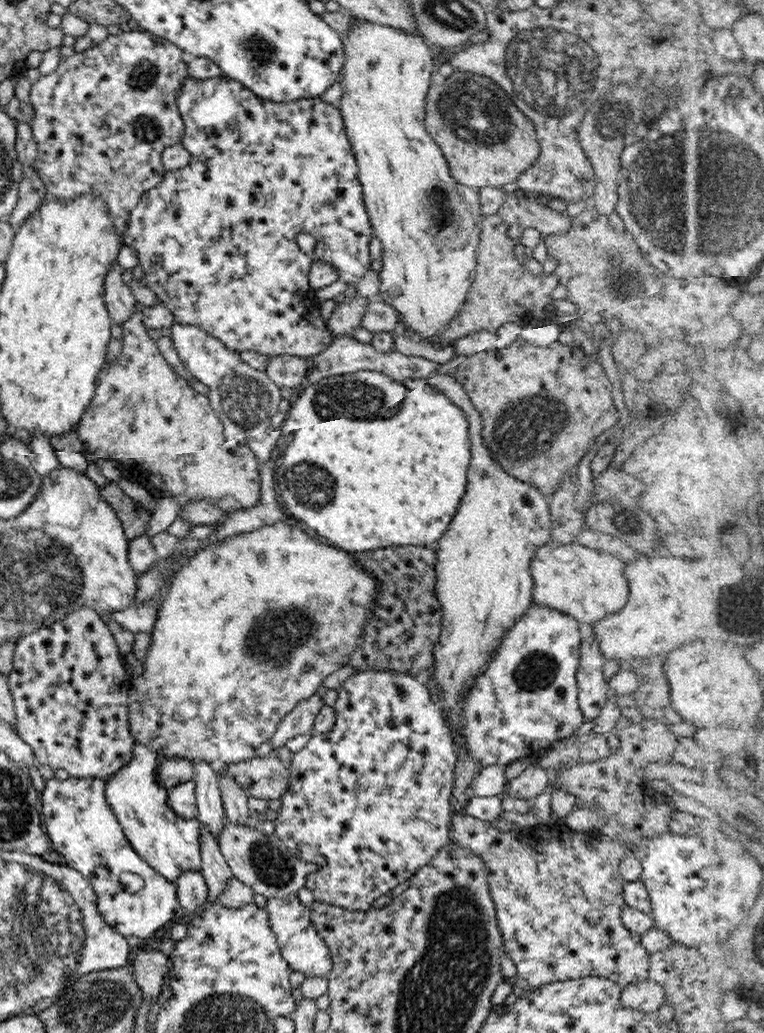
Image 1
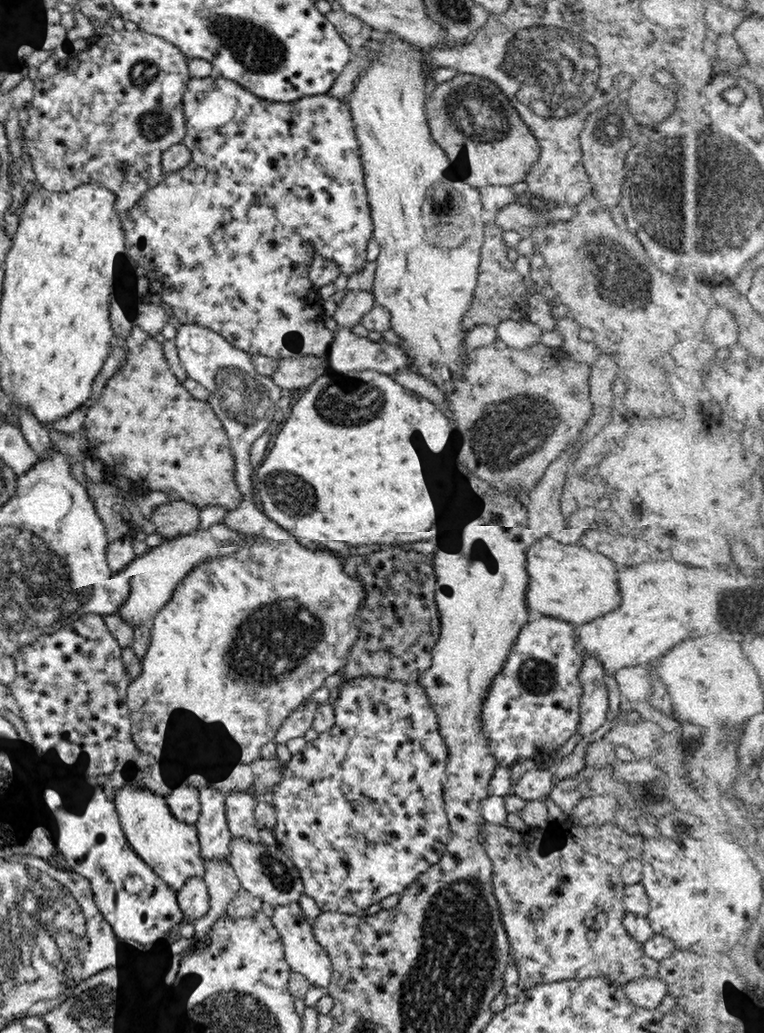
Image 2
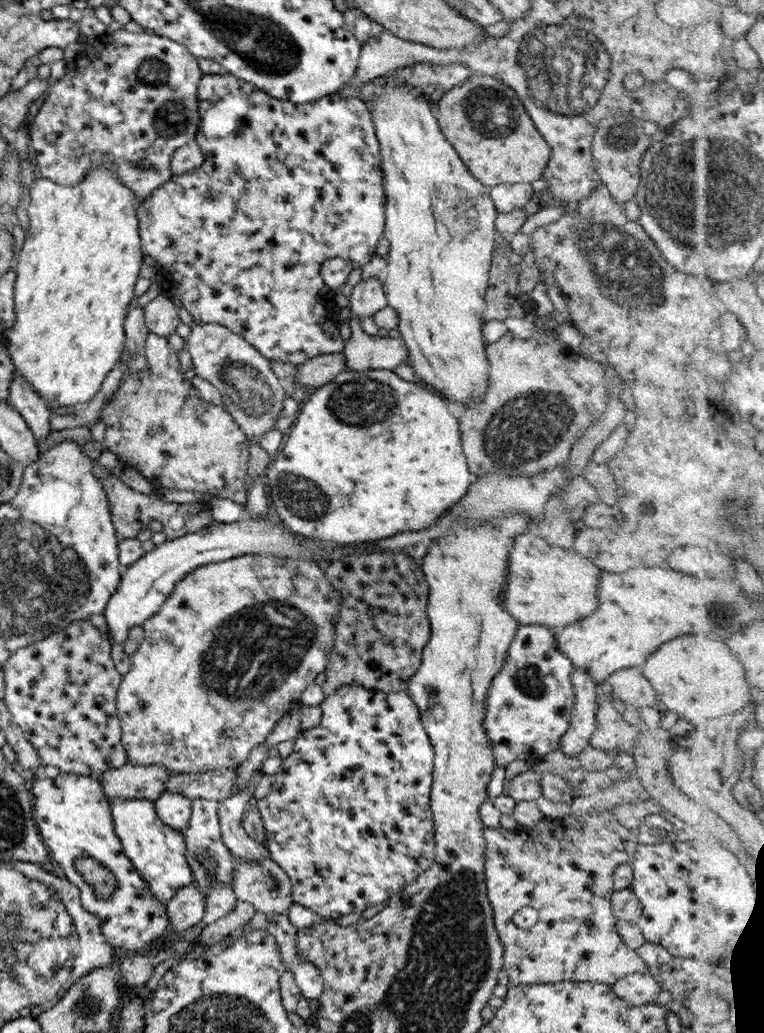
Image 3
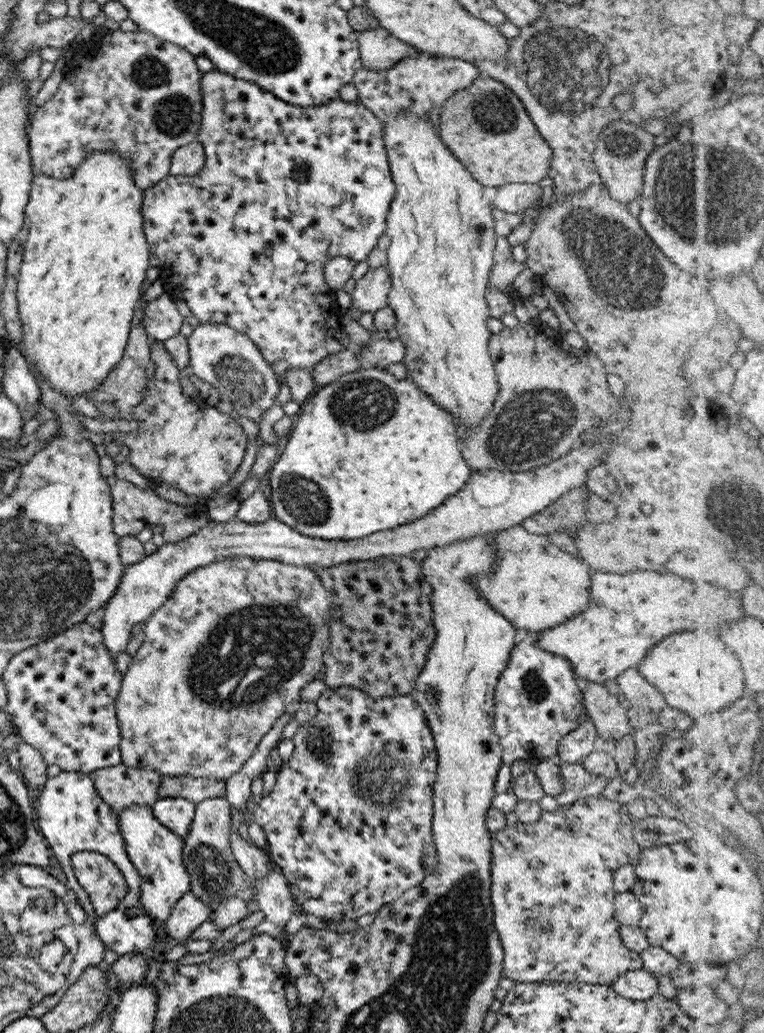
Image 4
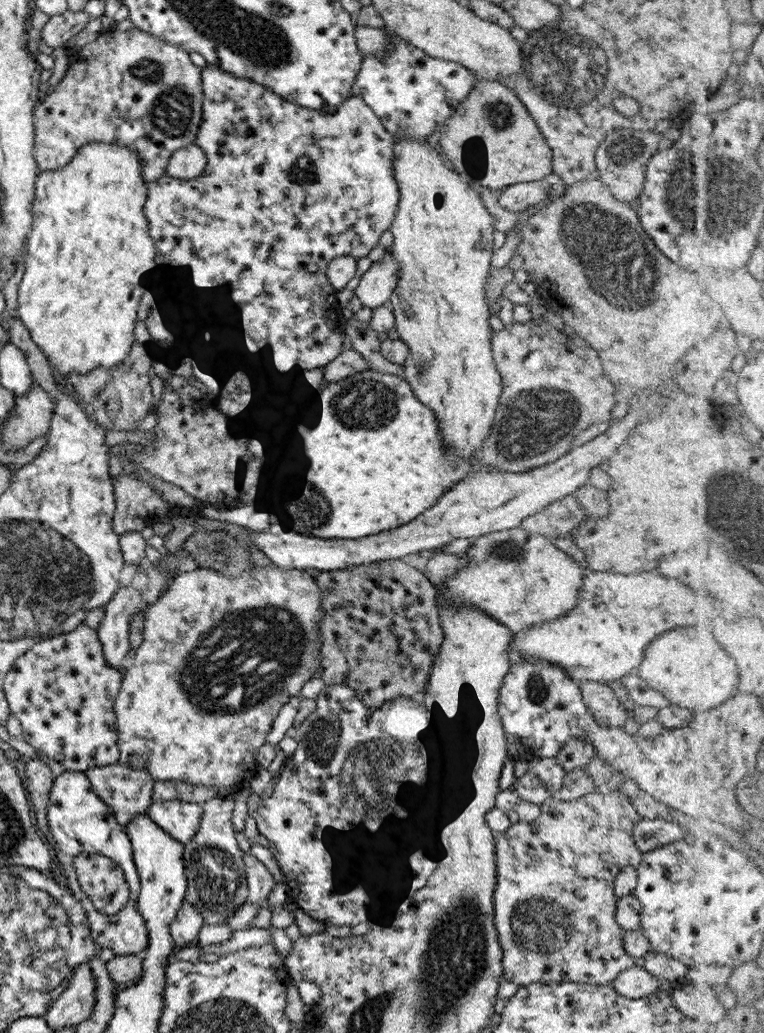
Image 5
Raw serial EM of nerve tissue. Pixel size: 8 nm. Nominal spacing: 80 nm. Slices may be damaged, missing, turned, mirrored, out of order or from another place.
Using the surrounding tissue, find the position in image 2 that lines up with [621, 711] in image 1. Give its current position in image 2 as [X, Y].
[621, 712]

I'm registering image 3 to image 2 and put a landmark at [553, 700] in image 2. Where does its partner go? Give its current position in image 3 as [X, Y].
[543, 702]

